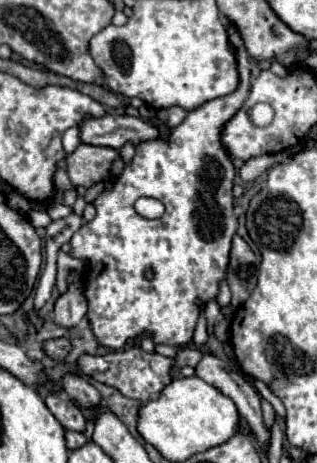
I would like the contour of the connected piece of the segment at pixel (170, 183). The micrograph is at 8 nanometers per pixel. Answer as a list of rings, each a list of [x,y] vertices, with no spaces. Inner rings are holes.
[[[228,22],[226,24],[230,46],[236,54],[238,66],[238,90],[234,94],[226,94],[222,98],[214,98],[198,110],[190,110],[188,116],[170,132],[170,142],[154,140],[144,142],[136,148],[132,162],[124,168],[124,172],[116,178],[114,190],[102,192],[96,204],[96,218],[86,222],[70,240],[72,256],[88,260],[92,266],[86,270],[86,298],[88,298],[88,314],[86,318],[92,324],[92,332],[100,340],[102,346],[120,350],[128,338],[138,338],[140,334],[150,332],[156,344],[170,346],[186,346],[192,342],[194,326],[200,314],[196,306],[196,298],[204,302],[218,294],[218,280],[224,278],[230,254],[230,242],[236,234],[238,220],[232,212],[232,184],[234,184],[234,166],[228,152],[220,144],[220,130],[226,120],[230,120],[242,106],[250,90],[250,56],[246,54],[246,46],[242,42],[242,34],[238,28]],[[140,198],[156,198],[162,200],[166,210],[160,218],[146,220],[134,210],[134,202]],[[152,270],[154,278],[148,280],[144,274]]]

